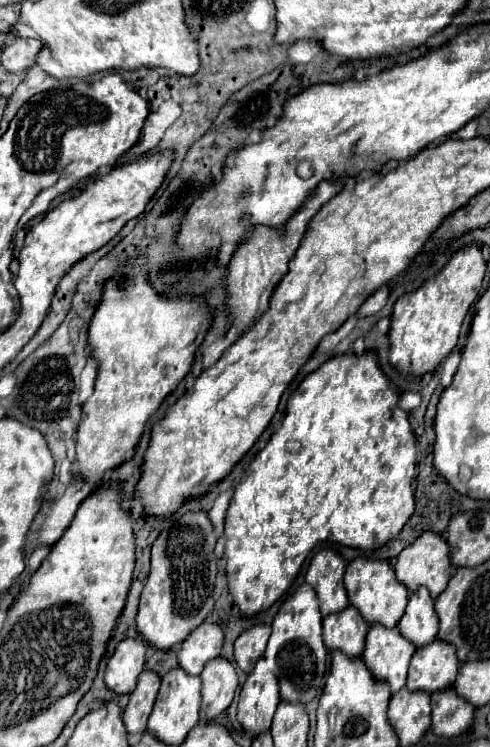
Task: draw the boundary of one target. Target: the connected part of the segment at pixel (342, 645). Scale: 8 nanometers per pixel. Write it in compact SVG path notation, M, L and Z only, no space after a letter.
M346 606L340 612L328 614L324 618L324 644L328 650L342 650L348 656L362 656L364 640L368 632L368 622L362 620L354 606Z

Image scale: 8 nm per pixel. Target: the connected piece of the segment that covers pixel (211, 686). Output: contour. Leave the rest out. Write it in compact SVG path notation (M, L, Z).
M218 656L204 664L200 674L202 678L202 710L212 720L220 712L224 712L236 694L238 688L238 674L234 662Z

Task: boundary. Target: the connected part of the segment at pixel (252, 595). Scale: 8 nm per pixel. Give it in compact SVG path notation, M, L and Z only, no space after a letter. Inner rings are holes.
M366 350L364 354L336 354L328 358L318 370L308 374L296 392L290 396L288 406L286 406L286 416L282 420L280 430L270 438L266 448L252 460L252 464L246 470L246 476L240 478L240 482L234 488L234 496L230 500L230 508L226 512L226 526L224 526L224 536L226 536L226 546L224 546L224 556L226 556L226 574L228 574L228 590L234 598L234 604L240 608L242 616L252 616L260 610L270 608L294 582L300 566L312 552L312 548L320 542L332 540L344 546L352 548L362 548L362 550L376 550L388 540L396 538L406 524L406 520L414 512L414 468L416 468L416 438L412 432L412 426L408 422L408 412L404 412L400 406L400 392L396 386L388 380L388 376L382 372L378 364L376 350Z

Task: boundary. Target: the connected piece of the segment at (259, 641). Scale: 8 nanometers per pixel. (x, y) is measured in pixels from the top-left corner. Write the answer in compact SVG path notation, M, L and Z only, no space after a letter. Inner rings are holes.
M256 624L256 626L244 630L236 638L236 642L234 642L234 658L236 658L236 664L246 674L254 668L256 660L264 654L268 636L270 636L270 626L268 624Z

